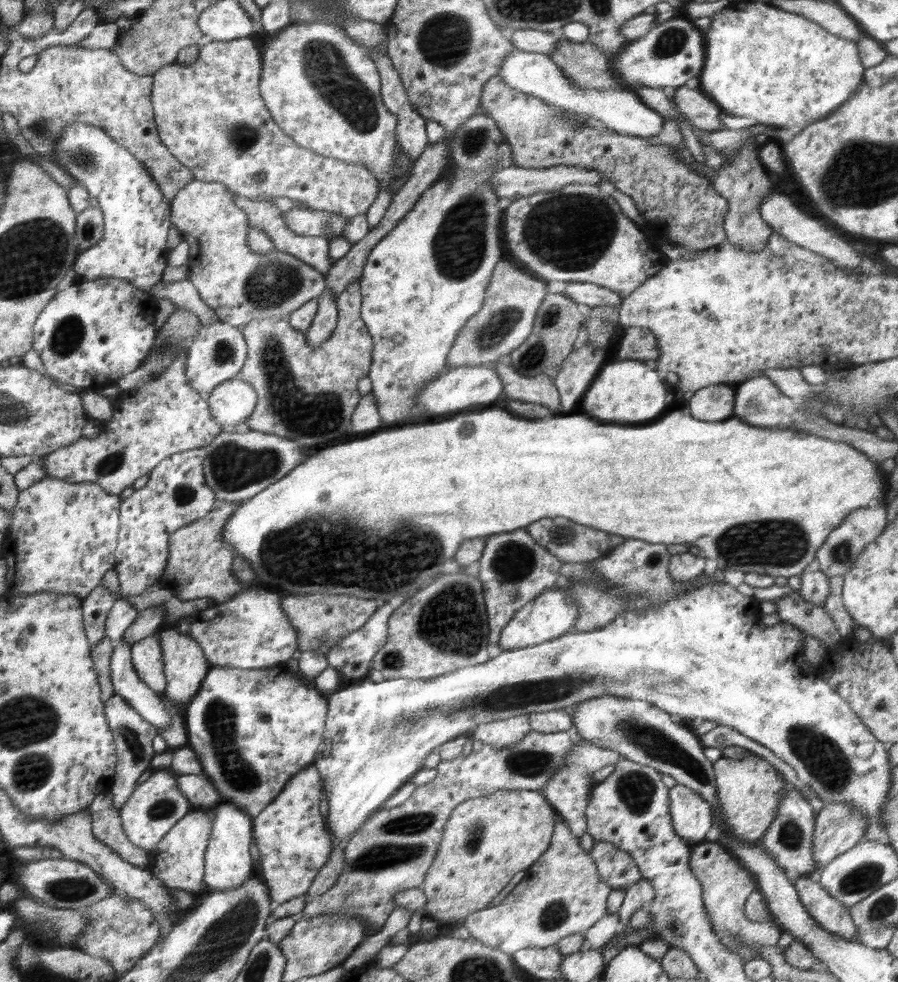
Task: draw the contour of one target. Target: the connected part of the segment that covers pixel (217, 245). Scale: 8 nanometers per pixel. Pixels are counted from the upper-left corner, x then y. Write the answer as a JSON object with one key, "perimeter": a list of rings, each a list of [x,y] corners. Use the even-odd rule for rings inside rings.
{"perimeter":[[[196,178],[188,187],[182,188],[173,204],[173,225],[180,231],[183,240],[188,242],[190,258],[187,266],[190,274],[187,279],[196,287],[202,302],[219,315],[220,321],[244,327],[256,318],[289,317],[309,300],[320,298],[328,287],[325,274],[296,256],[278,250],[268,255],[255,253],[248,243],[248,214],[237,205],[233,193],[224,184],[200,182]]]}

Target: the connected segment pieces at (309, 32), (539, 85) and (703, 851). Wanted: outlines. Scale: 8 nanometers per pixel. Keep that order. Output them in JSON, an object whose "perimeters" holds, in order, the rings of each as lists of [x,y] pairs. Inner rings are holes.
{"perimeters":[[[[322,21],[294,22],[278,34],[268,36],[264,41],[263,51],[261,93],[274,121],[302,148],[337,158],[338,161],[364,165],[377,177],[381,182],[381,192],[364,217],[370,230],[378,226],[393,203],[394,192],[403,180],[390,174],[394,169],[393,154],[399,118],[385,107],[381,99],[381,77],[377,64],[367,49],[358,46],[343,30]]],[[[514,49],[502,63],[499,74],[512,88],[538,97],[556,107],[567,108],[580,116],[589,116],[606,129],[638,138],[652,138],[662,132],[665,119],[646,106],[631,89],[624,92],[616,89],[577,87],[548,54]]],[[[703,841],[695,844],[691,851],[689,866],[698,883],[702,885],[702,900],[716,936],[732,952],[744,960],[758,958],[762,947],[776,947],[782,927],[775,922],[754,922],[745,915],[747,898],[757,890],[752,872],[719,841]]]]}

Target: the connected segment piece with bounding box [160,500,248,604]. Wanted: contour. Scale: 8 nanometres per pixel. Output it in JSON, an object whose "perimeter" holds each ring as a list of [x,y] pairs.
{"perimeter":[[[216,500],[216,506],[212,508],[204,519],[197,520],[196,523],[187,524],[182,527],[170,538],[170,552],[164,580],[160,586],[172,592],[172,594],[181,602],[194,601],[198,599],[212,599],[216,603],[224,604],[232,600],[233,596],[247,590],[241,582],[231,573],[232,561],[236,556],[233,548],[221,540],[221,532],[228,517],[238,508],[239,502],[226,502],[225,500]]]}

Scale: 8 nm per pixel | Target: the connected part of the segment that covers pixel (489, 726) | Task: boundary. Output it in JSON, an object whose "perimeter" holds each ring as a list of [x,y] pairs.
{"perimeter":[[[522,715],[481,724],[470,735],[483,746],[492,745],[496,749],[502,749],[518,743],[530,731],[528,715]]]}

